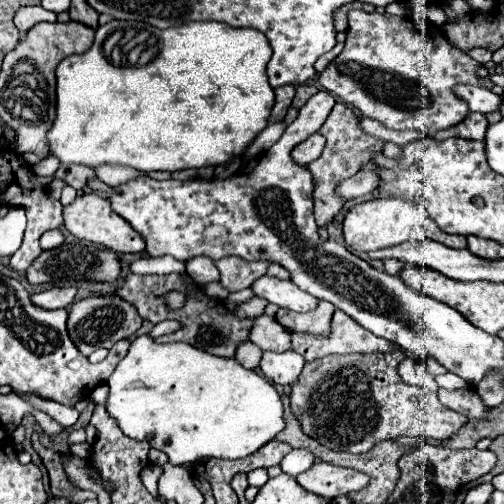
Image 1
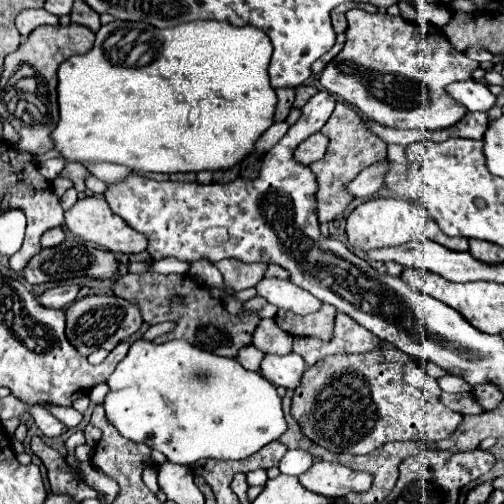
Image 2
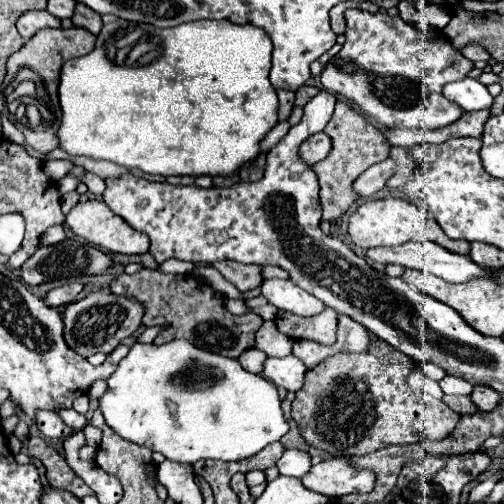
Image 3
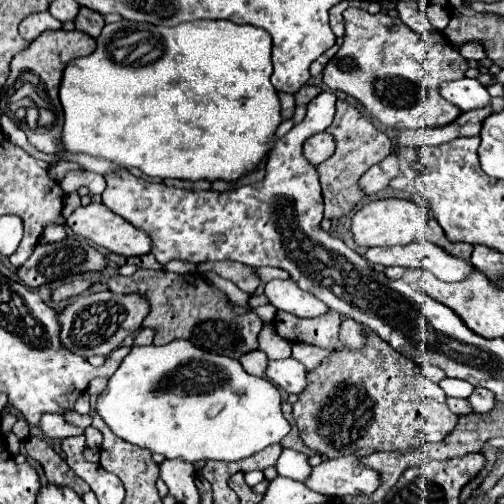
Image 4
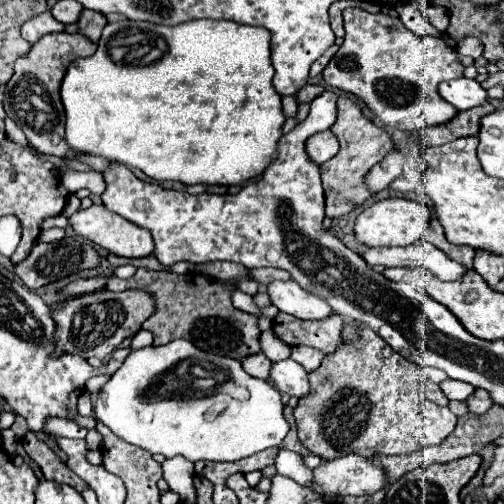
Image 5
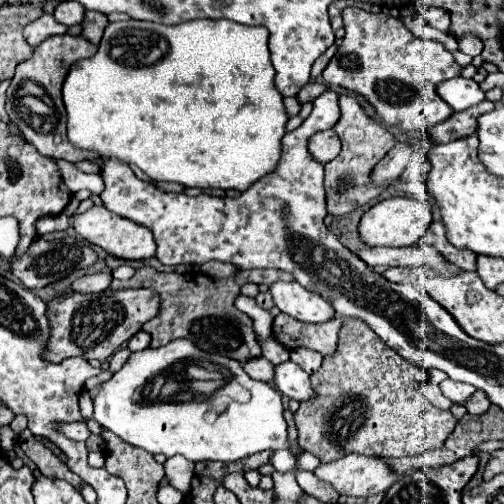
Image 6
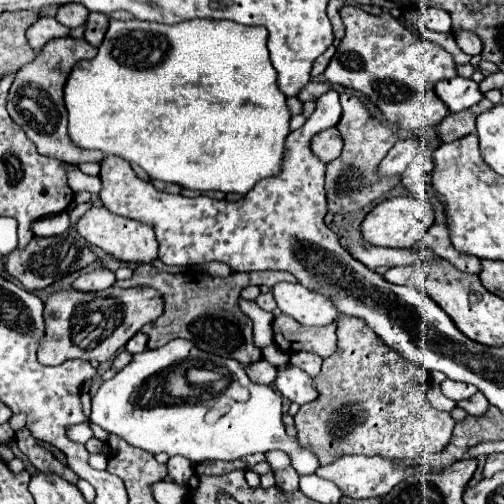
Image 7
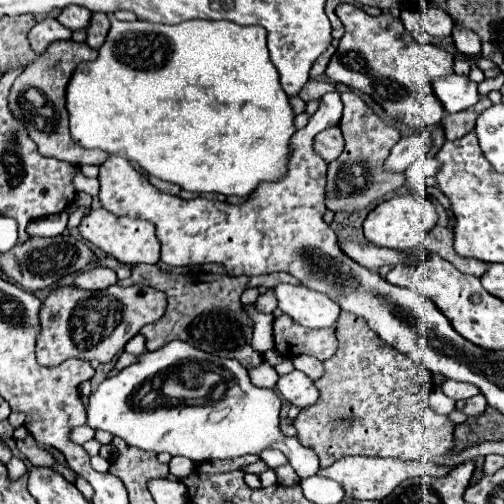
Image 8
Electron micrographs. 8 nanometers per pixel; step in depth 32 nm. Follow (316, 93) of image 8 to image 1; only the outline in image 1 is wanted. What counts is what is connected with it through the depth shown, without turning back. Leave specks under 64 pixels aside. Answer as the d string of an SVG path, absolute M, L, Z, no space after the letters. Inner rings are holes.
M300 84L300 86L296 86L296 96L294 96L292 106L294 106L294 108L302 108L302 104L308 102L308 98L314 96L316 92L318 92L316 86L308 86L308 84Z

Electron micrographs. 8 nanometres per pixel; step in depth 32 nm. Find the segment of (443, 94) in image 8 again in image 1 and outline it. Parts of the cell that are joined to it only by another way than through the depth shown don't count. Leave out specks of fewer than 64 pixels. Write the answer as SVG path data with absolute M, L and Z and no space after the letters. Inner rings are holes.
M456 84L452 88L460 100L468 104L472 112L482 112L488 114L496 108L500 108L500 96L496 96L492 90L482 88L482 86L472 86L472 84Z

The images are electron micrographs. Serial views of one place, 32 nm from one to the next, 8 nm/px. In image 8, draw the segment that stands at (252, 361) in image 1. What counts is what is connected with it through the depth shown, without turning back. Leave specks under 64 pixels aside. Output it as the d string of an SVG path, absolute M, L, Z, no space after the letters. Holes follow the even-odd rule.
M262 362L260 368L254 368L250 372L250 380L254 386L258 388L268 388L268 390L274 390L276 388L276 382L278 382L278 374L276 370L268 364L268 362Z

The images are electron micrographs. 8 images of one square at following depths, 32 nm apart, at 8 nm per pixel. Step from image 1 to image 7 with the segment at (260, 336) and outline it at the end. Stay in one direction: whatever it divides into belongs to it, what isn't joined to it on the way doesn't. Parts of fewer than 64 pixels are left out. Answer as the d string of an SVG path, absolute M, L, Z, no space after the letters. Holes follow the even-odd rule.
M276 344L264 348L264 350L262 350L262 356L264 356L264 360L268 360L272 366L280 366L280 364L286 364L286 362L290 360L290 356L288 356L288 354L282 354L280 348L276 348Z

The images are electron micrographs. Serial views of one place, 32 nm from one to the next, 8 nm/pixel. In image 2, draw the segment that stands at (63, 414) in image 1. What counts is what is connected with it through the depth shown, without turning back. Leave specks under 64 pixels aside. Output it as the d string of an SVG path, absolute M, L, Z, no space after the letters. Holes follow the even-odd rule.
M46 406L46 410L50 410L62 424L66 424L68 428L76 428L82 422L82 414L76 412L74 408L62 408L62 406Z

